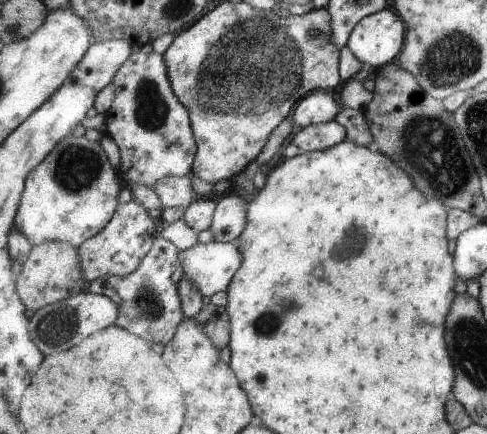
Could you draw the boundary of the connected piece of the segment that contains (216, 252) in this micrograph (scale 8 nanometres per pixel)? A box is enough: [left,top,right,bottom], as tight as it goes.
[180,242,244,297]

